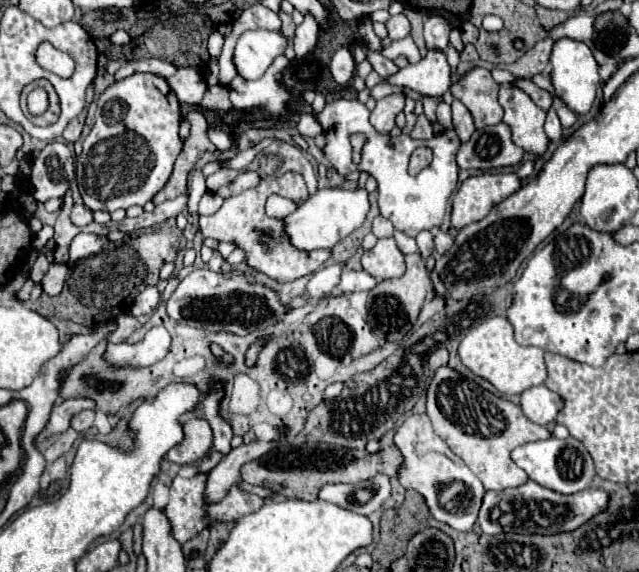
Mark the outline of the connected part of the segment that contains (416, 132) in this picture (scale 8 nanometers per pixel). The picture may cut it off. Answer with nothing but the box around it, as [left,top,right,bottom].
[411,114,433,140]

